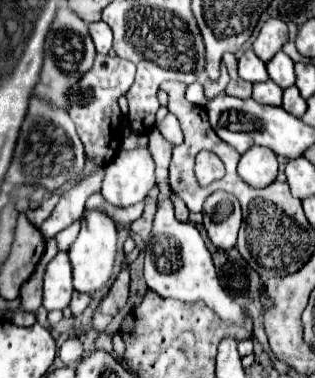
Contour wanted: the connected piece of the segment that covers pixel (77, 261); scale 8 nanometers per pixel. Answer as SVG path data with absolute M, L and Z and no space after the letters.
M85 210L83 222L81 222L81 232L69 248L69 258L71 258L71 266L73 266L73 286L77 292L95 294L97 290L107 286L111 282L115 258L117 258L117 228L115 228L113 220L103 212Z

